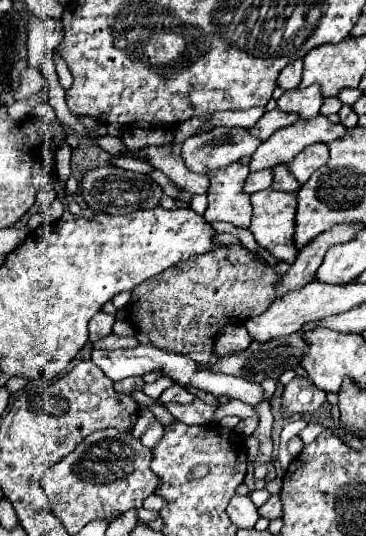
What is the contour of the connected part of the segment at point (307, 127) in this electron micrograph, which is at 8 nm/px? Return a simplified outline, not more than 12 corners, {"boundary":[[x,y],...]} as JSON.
{"boundary":[[324,116],[282,128],[250,158],[250,172],[288,164],[314,142],[348,128]]}

